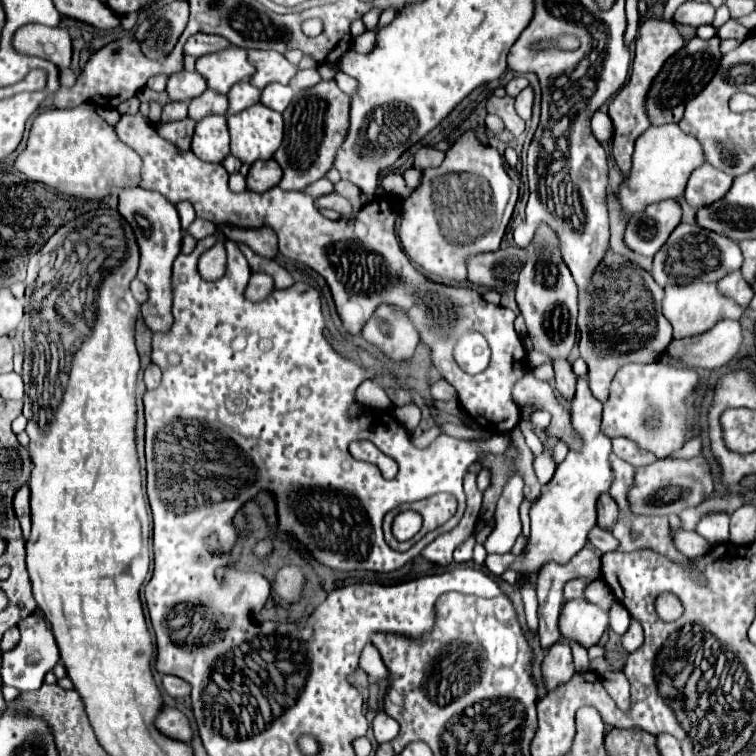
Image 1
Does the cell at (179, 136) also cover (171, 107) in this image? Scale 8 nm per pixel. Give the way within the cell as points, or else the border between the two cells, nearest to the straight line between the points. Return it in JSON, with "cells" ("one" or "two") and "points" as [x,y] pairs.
{"cells":"two","points":[[160,122],[168,123],[171,121],[182,121],[183,119],[188,118]]}

